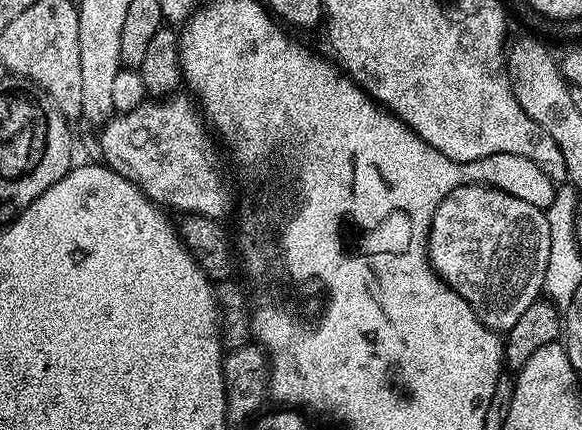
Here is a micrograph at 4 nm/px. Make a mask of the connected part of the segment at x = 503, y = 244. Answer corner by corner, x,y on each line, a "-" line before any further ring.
462,185
439,201
427,236
427,258
435,274
469,303
469,307
485,323
485,327
506,331
521,319
521,314
540,300
549,261
549,223
544,210
509,195
493,185

